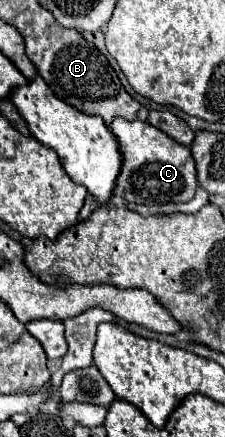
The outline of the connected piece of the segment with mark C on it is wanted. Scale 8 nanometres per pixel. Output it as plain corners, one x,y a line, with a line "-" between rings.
114,118
110,130
122,154
122,166
116,178
112,198
122,196
130,204
146,204
146,206
168,202
180,204
194,198
198,178
192,150
188,146
172,140
164,132
156,132
156,128
148,126
144,120
128,122
122,118

